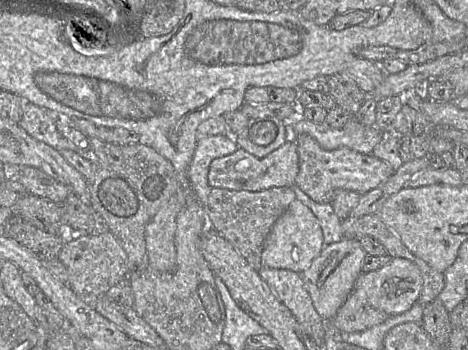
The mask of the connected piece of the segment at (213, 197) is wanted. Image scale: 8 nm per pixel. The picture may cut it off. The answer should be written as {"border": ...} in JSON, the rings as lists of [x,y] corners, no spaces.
{"border":[[[272,187],[262,191],[235,191],[211,188],[208,196],[206,217],[209,227],[220,233],[256,270],[262,266],[264,242],[276,220],[296,199],[292,187]]]}

